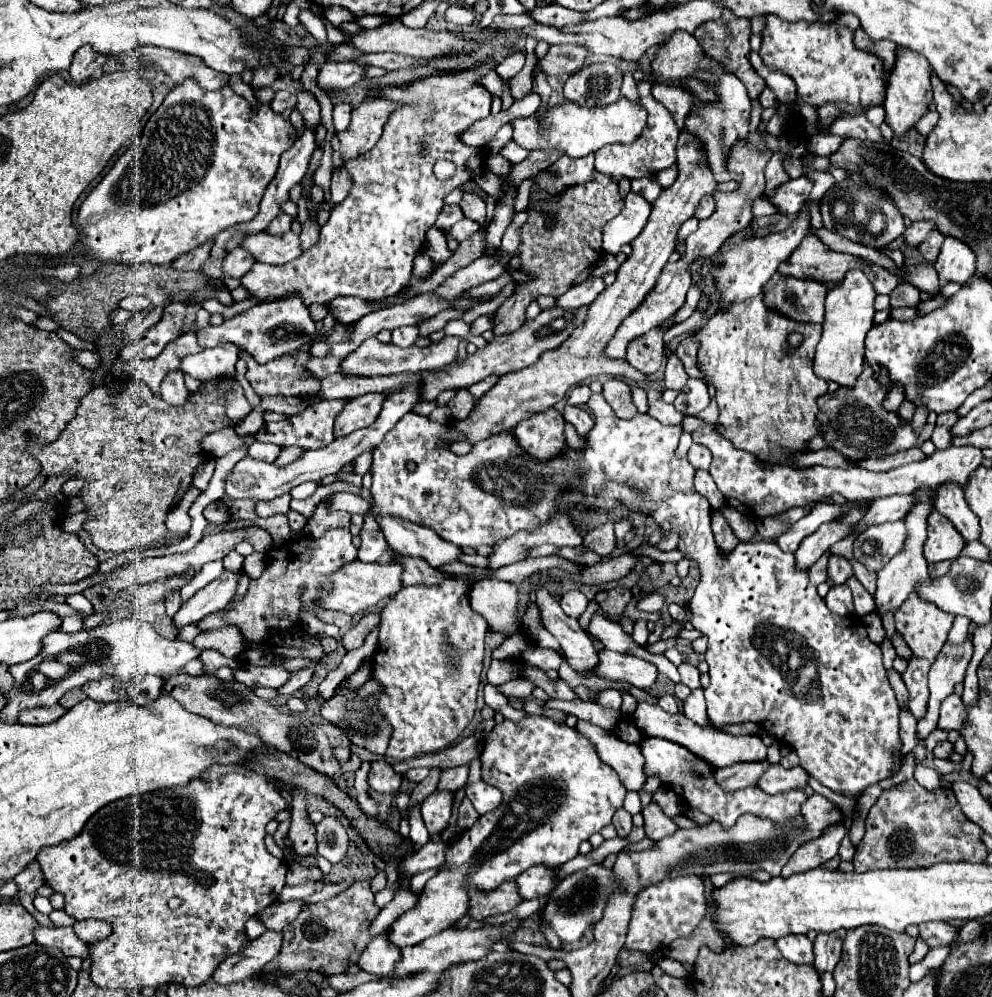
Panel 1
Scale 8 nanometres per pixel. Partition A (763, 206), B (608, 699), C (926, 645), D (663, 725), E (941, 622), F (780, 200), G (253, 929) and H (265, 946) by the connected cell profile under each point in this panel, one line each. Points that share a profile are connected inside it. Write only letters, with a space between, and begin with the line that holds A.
A
B
C E
D
F
G
H

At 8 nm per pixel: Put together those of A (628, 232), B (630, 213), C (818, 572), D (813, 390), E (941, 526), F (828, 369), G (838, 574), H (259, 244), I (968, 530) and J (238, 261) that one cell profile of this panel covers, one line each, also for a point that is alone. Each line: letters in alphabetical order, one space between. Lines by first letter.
A B
C
D
E
F
G
H
I
J

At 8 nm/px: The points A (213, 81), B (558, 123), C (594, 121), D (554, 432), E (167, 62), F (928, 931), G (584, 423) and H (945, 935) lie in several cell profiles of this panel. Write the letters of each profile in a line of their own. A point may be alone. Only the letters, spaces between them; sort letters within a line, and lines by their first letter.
A E
B C
D
F H
G

